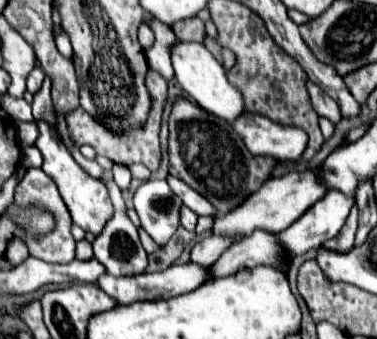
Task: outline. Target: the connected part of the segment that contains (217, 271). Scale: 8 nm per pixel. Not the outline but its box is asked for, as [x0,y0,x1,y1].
[209,232,283,280]

